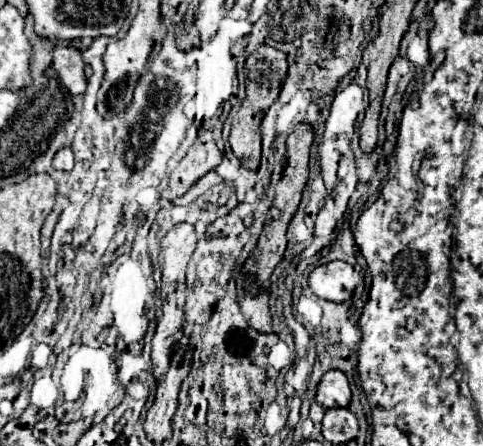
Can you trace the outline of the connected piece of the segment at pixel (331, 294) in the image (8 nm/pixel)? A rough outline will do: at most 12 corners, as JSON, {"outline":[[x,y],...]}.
{"outline":[[345,261],[319,265],[311,291],[349,301],[361,275]]}

